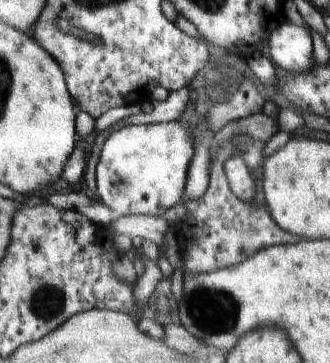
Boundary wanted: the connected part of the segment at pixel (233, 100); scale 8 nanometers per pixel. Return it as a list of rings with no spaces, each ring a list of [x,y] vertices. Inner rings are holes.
[[[244,77],[237,92],[222,103],[215,103],[205,114],[206,121],[214,132],[241,116],[261,113],[266,100],[257,92],[251,80]]]

